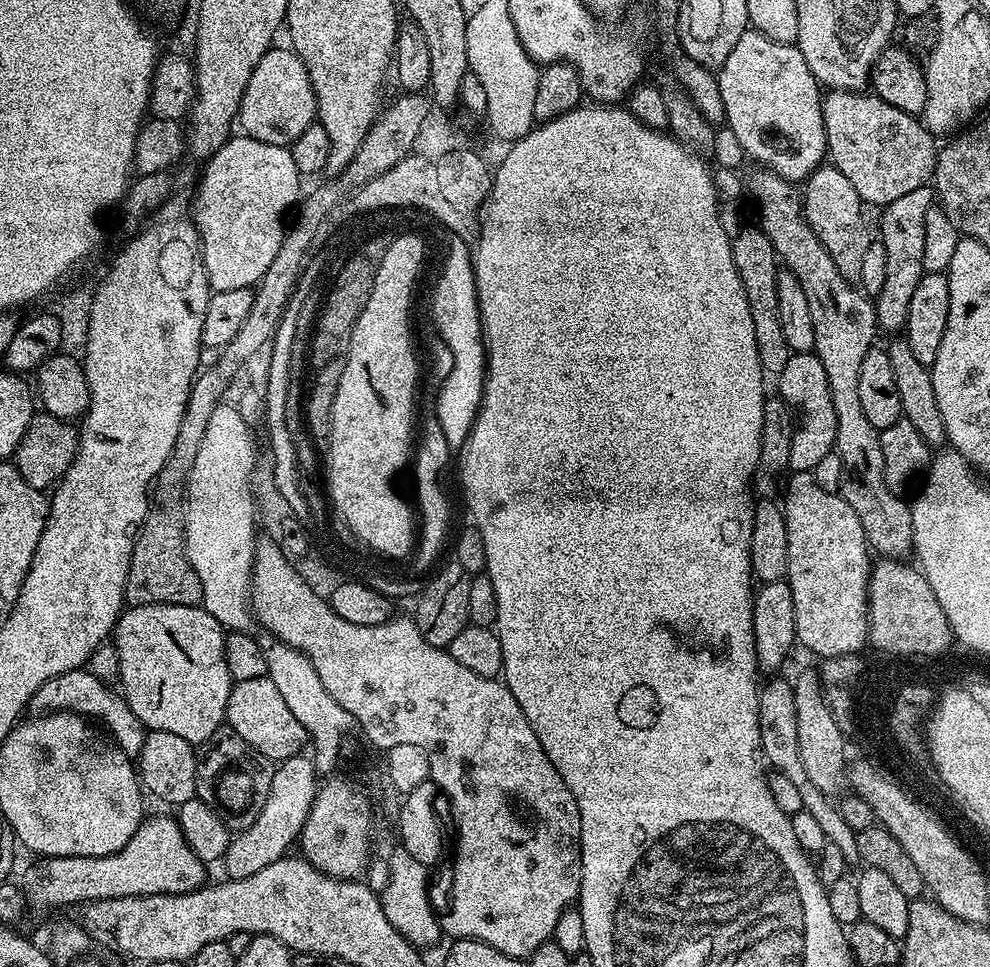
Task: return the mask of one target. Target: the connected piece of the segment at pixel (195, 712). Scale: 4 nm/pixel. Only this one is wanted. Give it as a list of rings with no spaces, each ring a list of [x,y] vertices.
[[[137,604],[129,607],[127,610],[121,611],[120,619],[117,620],[114,629],[114,647],[118,654],[118,662],[120,663],[118,684],[121,684],[119,684],[119,687],[122,689],[122,695],[126,698],[130,710],[134,710],[134,714],[138,714],[138,718],[142,721],[145,728],[153,732],[178,734],[178,738],[186,738],[186,742],[193,746],[204,744],[213,734],[220,731],[222,725],[225,723],[227,699],[230,696],[234,681],[228,669],[228,636],[226,635],[226,629],[218,622],[218,618],[214,618],[214,614],[210,614],[203,606]]]

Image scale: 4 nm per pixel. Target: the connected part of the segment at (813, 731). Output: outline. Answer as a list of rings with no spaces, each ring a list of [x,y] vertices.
[[[815,671],[804,672],[792,684],[794,694],[794,711],[797,714],[798,751],[803,768],[806,769],[810,781],[818,786],[818,790],[829,798],[846,784],[846,764],[844,768],[844,743],[846,737],[838,730],[838,723],[831,718],[830,706],[824,697],[820,677]]]

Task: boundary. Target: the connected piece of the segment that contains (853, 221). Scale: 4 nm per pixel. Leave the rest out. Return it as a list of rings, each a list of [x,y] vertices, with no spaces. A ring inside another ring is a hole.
[[[821,166],[814,169],[807,180],[803,181],[802,188],[804,188],[802,207],[810,230],[818,234],[818,242],[826,246],[826,254],[834,258],[834,266],[838,266],[838,270],[844,276],[860,277],[866,246],[874,242],[874,236],[873,233],[872,236],[868,233],[868,224],[864,221],[863,210],[865,209],[854,186],[850,186],[850,181],[846,178],[846,174],[842,174],[842,170],[831,166]]]

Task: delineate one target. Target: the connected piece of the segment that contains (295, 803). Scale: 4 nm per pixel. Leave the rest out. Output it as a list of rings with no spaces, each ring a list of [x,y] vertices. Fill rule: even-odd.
[[[299,754],[279,761],[275,765],[268,797],[258,818],[254,818],[248,828],[235,833],[228,841],[228,849],[222,861],[227,875],[234,880],[250,878],[258,874],[258,870],[266,870],[270,862],[278,862],[289,855],[291,848],[288,847],[297,843],[317,791],[318,777],[311,755]]]

